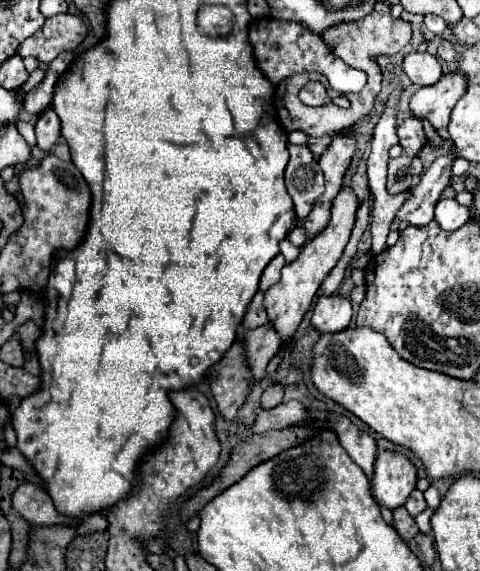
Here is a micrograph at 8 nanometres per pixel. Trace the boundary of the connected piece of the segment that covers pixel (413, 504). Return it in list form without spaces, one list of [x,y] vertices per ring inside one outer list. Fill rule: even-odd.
[[[414,489],[414,491],[410,493],[410,497],[408,497],[408,501],[406,501],[404,507],[406,507],[406,511],[408,511],[412,517],[416,517],[416,515],[420,515],[428,505],[426,505],[426,501],[424,501],[422,491]]]

